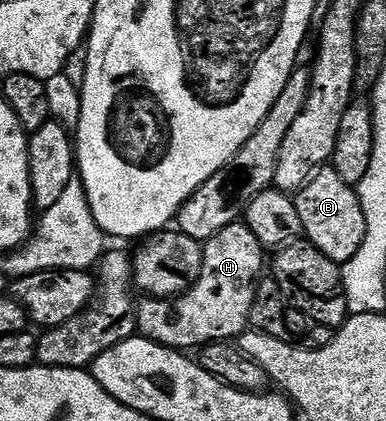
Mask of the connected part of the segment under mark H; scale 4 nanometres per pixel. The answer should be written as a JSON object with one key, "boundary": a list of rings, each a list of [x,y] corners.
{"boundary":[[[239,222],[232,226],[224,226],[220,234],[205,241],[202,253],[204,266],[200,278],[185,295],[175,298],[146,298],[139,303],[138,332],[146,335],[143,337],[147,341],[160,344],[163,348],[198,350],[207,344],[237,341],[238,337],[250,328],[252,302],[256,298],[256,290],[263,275],[261,274],[262,255],[264,255],[262,243],[258,241],[256,234],[252,234],[252,230],[245,222]]]}

